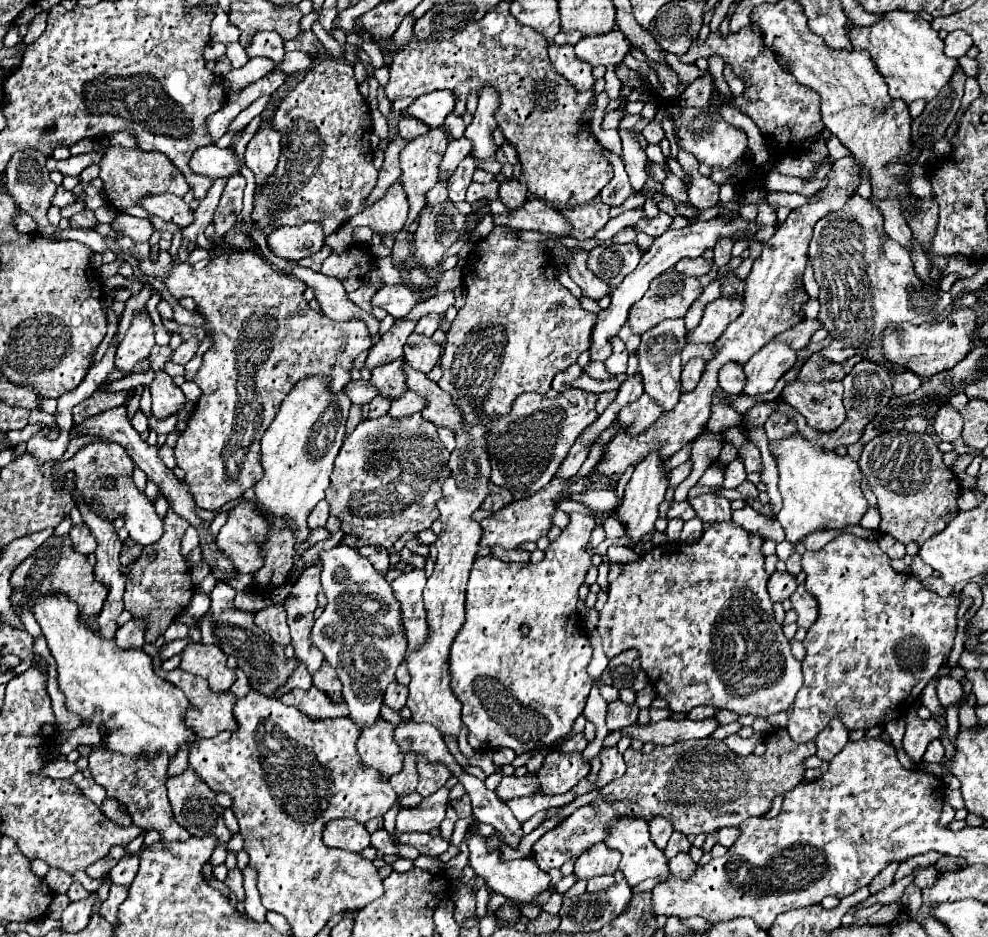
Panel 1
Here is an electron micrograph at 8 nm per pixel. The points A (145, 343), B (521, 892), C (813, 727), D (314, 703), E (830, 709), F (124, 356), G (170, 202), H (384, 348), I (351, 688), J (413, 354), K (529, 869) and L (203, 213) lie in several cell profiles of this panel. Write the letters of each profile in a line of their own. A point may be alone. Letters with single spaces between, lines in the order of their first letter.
A F
B K
C E
D
G
H
I
J
L

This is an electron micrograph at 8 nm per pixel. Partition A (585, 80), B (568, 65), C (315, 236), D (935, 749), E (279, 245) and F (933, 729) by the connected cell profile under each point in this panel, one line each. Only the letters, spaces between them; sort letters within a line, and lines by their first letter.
A B
C E
D
F

